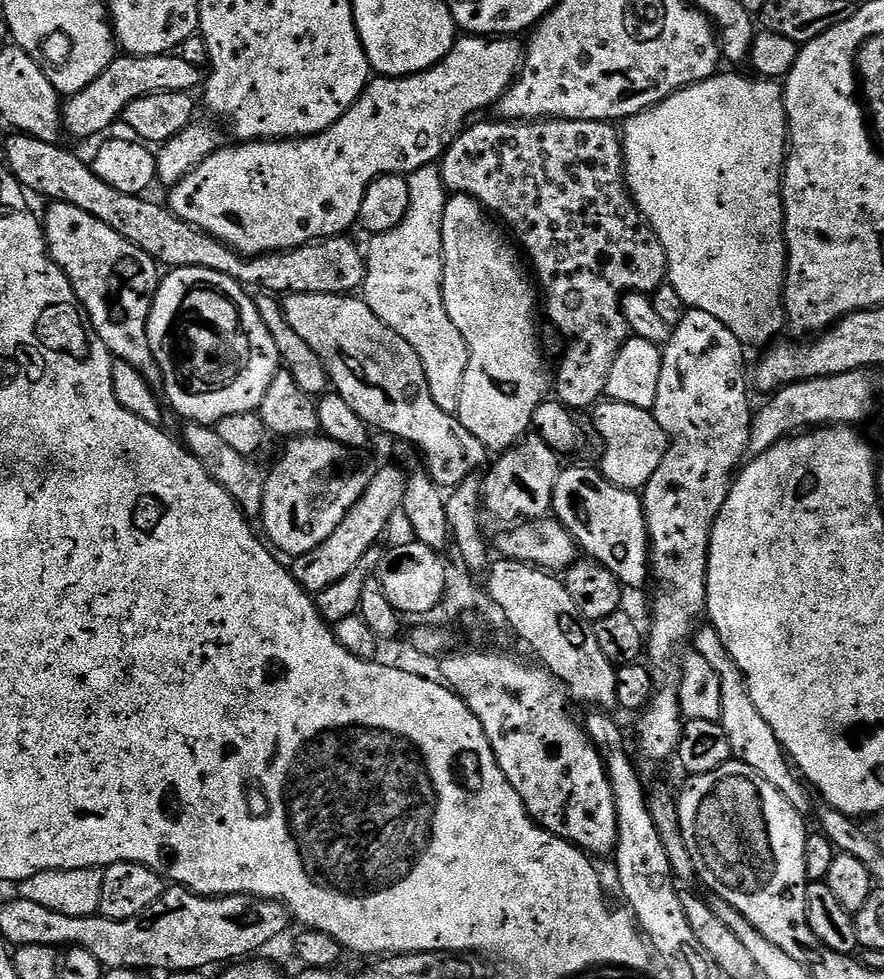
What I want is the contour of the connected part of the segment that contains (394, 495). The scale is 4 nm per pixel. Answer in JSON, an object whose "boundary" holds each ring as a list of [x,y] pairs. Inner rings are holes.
{"boundary":[[[378,469],[371,477],[362,498],[358,498],[358,502],[354,502],[354,506],[346,514],[346,518],[342,518],[342,522],[338,522],[338,530],[334,530],[334,534],[330,534],[330,538],[326,538],[326,542],[314,546],[314,550],[297,556],[291,561],[292,576],[309,594],[326,590],[326,586],[334,586],[334,582],[338,582],[338,578],[346,578],[346,574],[350,574],[350,570],[354,570],[358,566],[358,562],[362,562],[365,554],[381,543],[380,535],[383,534],[388,519],[395,512],[397,515],[398,509],[404,503],[405,479],[405,469]]]}

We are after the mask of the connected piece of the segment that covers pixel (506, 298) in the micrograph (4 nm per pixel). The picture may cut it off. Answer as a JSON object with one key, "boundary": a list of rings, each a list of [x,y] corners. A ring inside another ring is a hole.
{"boundary":[[[453,193],[449,197],[446,210],[443,211],[441,284],[446,312],[466,339],[468,348],[466,375],[456,415],[466,430],[474,434],[491,453],[499,454],[508,451],[531,429],[534,410],[547,399],[550,376],[546,374],[537,336],[538,298],[535,287],[533,283],[531,286],[518,262],[519,253],[514,252],[515,247],[510,242],[510,245],[506,243],[505,233],[502,230],[501,233],[494,223],[486,210],[468,195]]]}

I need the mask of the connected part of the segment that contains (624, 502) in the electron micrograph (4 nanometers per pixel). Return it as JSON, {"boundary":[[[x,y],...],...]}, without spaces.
{"boundary":[[[565,467],[561,471],[558,482],[554,482],[551,515],[576,539],[577,545],[583,551],[585,548],[588,551],[585,553],[591,559],[606,566],[606,570],[610,570],[610,574],[614,574],[614,578],[618,578],[625,589],[640,588],[650,580],[650,549],[643,499],[636,492],[614,486],[603,472],[592,468]]]}

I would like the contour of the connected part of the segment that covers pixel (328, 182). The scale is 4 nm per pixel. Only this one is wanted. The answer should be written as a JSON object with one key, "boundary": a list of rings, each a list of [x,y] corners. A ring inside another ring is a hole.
{"boundary":[[[464,34],[453,44],[451,52],[447,52],[440,61],[432,68],[427,68],[424,72],[417,72],[415,76],[385,76],[383,78],[369,79],[364,93],[361,94],[354,106],[334,126],[330,126],[325,132],[318,133],[317,136],[301,136],[299,138],[289,138],[286,140],[250,140],[237,143],[237,148],[221,146],[217,152],[212,152],[197,166],[192,168],[188,174],[176,184],[171,185],[172,192],[166,199],[167,207],[172,209],[172,213],[182,222],[218,238],[223,244],[230,247],[242,256],[254,257],[263,256],[265,252],[286,252],[290,248],[301,248],[303,244],[311,244],[317,240],[343,236],[349,230],[348,227],[354,225],[360,219],[360,207],[362,198],[366,190],[380,176],[390,176],[393,174],[407,174],[418,170],[427,164],[436,164],[444,155],[444,149],[448,147],[450,141],[459,136],[462,129],[473,119],[475,112],[480,111],[490,102],[495,103],[516,78],[516,74],[522,63],[522,44],[516,38],[489,38],[487,36],[473,36]]]}

